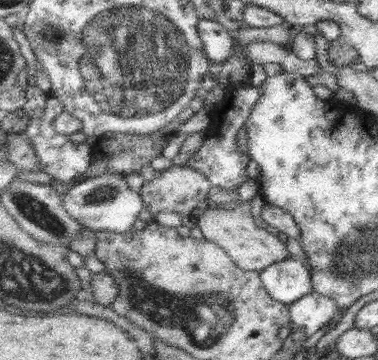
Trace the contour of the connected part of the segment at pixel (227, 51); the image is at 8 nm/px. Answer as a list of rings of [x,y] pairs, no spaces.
[[[201,18],[199,34],[202,35],[207,56],[212,62],[225,63],[231,59],[235,39],[233,33],[225,28],[225,25],[211,19]]]

